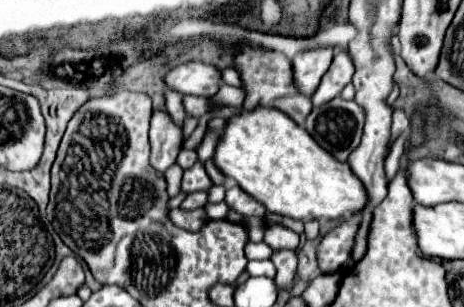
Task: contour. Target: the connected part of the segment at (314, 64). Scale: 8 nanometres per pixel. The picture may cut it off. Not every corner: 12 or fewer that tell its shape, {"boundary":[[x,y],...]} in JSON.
{"boundary":[[307,49],[293,57],[295,85],[313,95],[329,69],[333,49]]}

